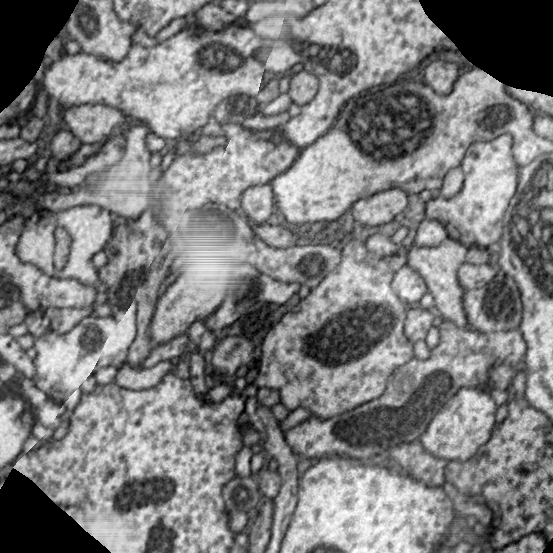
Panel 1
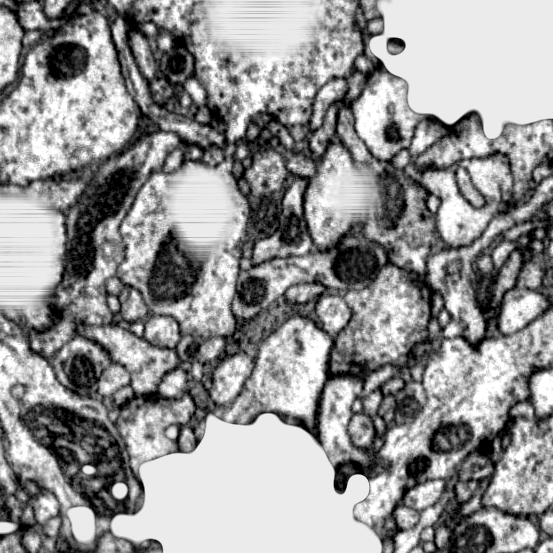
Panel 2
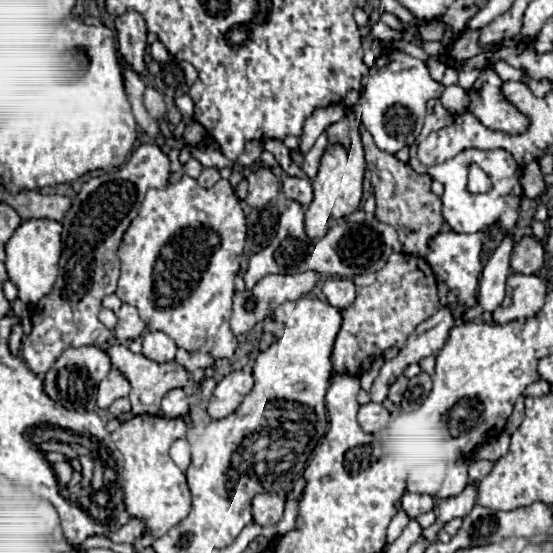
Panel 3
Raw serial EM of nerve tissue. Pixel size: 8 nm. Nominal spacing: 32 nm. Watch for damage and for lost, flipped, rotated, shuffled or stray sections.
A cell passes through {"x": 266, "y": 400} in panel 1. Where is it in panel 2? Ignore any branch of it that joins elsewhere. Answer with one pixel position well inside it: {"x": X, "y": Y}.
{"x": 213, "y": 157}

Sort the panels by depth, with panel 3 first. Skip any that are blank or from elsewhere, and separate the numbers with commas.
3, 1, 2

